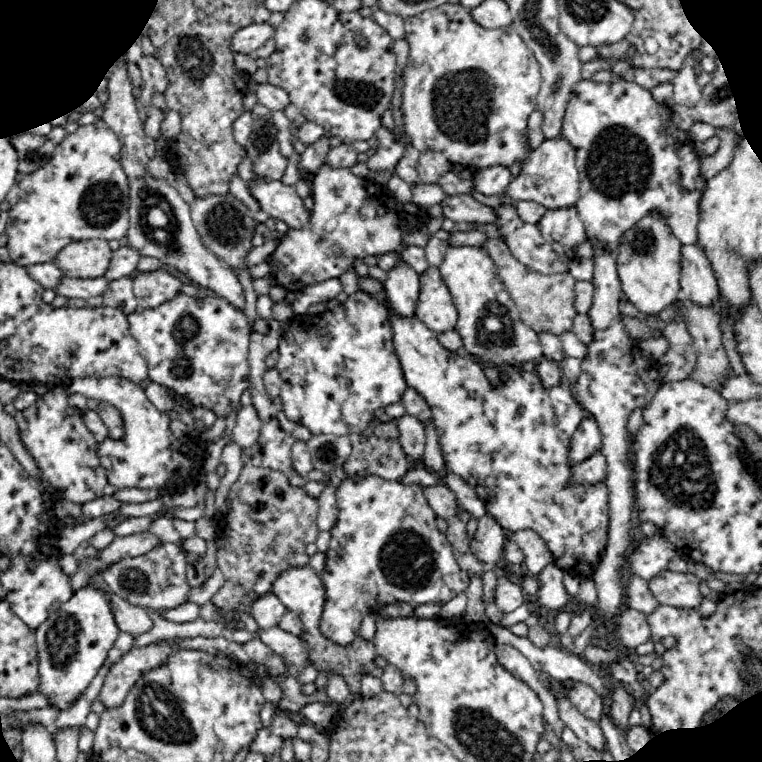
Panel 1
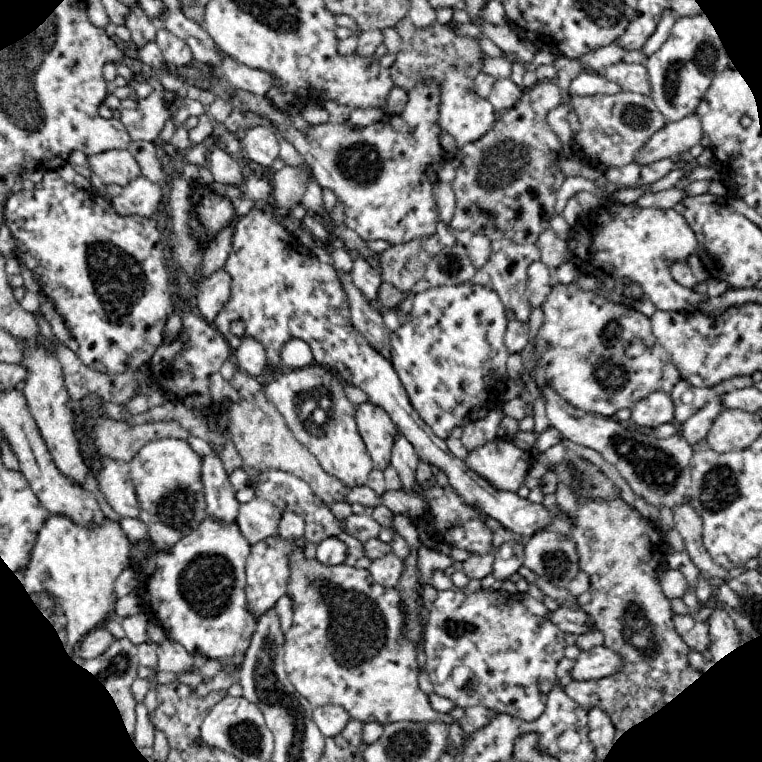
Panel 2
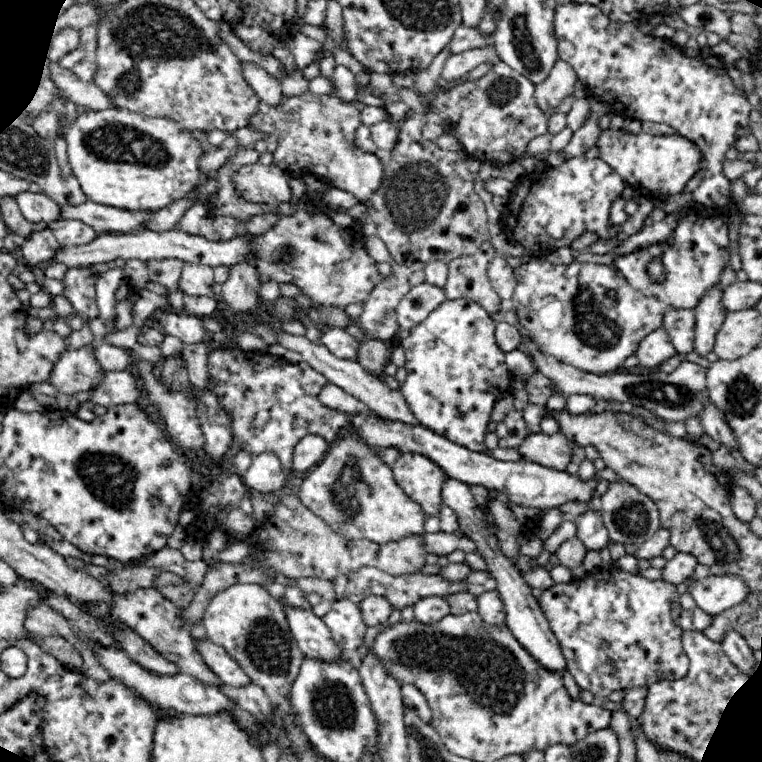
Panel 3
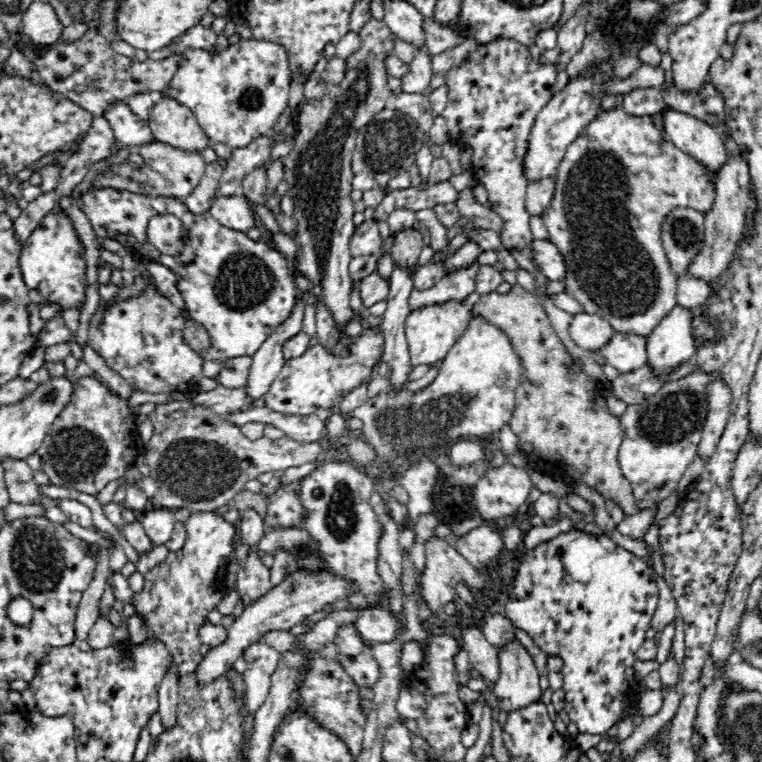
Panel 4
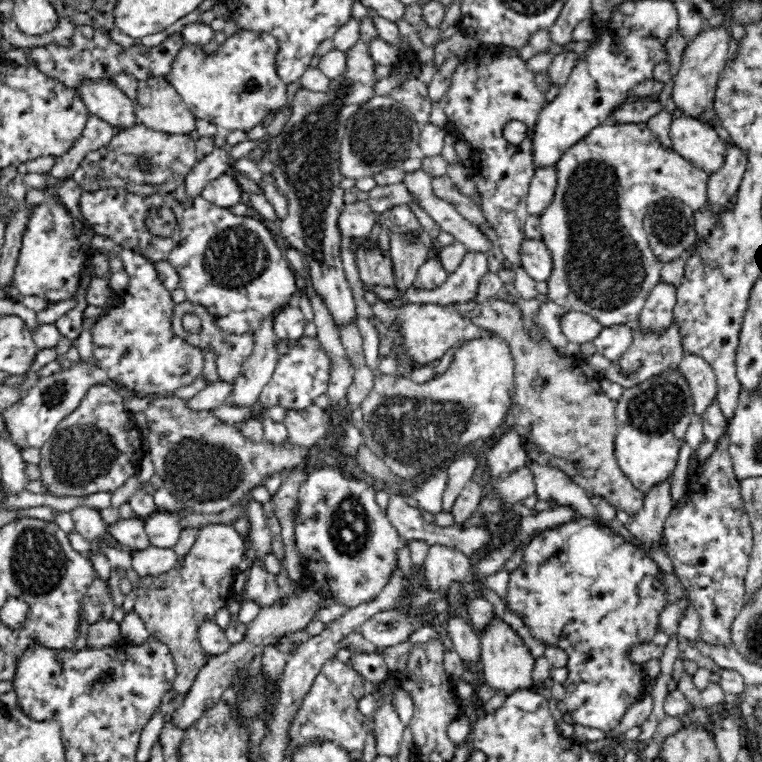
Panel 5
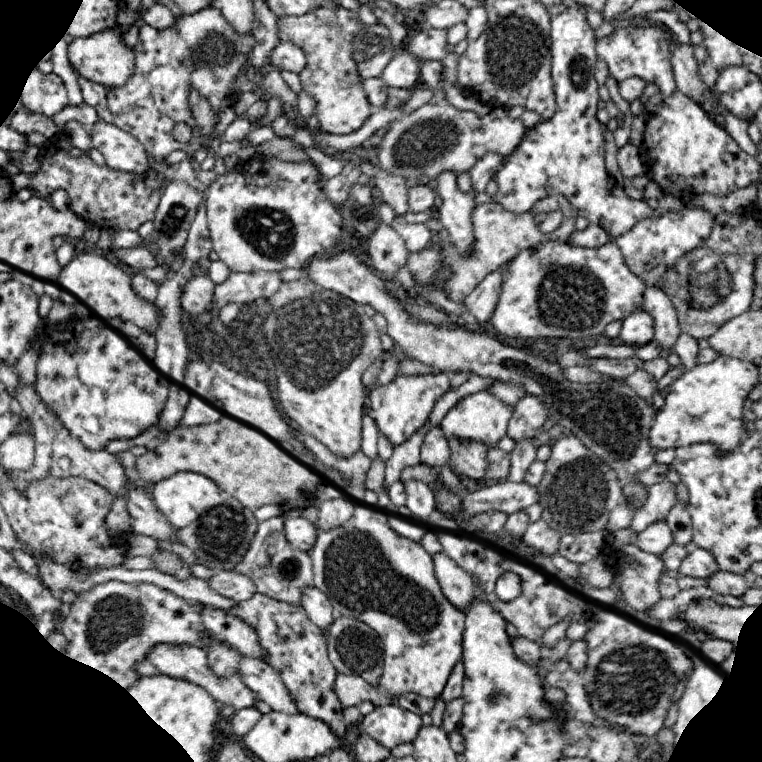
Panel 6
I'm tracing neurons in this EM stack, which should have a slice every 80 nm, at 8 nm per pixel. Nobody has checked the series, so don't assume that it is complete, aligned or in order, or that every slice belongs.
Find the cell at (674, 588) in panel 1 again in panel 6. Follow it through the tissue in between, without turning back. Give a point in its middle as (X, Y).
(95, 284)

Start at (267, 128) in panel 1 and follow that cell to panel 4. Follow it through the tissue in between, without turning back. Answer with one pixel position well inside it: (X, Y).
(388, 147)

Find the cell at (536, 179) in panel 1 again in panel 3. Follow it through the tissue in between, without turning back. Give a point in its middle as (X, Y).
(383, 691)

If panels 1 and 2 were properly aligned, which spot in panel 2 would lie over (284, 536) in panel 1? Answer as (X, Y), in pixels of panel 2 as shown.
(490, 174)

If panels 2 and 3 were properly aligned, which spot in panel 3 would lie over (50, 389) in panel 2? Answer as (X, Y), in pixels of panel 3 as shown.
(102, 604)

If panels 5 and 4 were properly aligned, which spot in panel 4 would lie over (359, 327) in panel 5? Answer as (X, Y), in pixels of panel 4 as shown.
(358, 341)

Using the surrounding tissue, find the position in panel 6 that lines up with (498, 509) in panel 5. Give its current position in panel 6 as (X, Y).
(208, 372)

